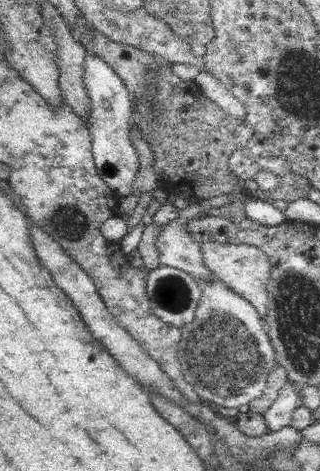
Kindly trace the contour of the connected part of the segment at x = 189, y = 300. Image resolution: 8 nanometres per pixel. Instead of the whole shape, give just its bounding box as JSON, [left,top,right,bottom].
[146,265,202,328]

